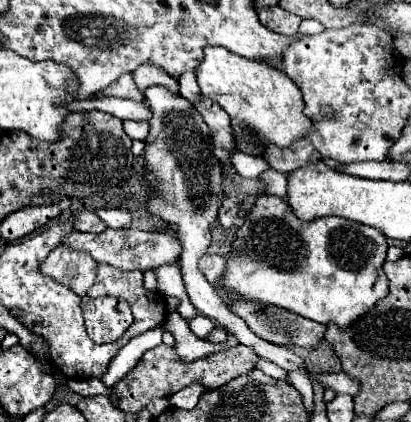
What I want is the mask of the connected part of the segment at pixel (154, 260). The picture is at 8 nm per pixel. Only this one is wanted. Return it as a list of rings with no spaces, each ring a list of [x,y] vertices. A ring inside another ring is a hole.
[[[107,228],[101,234],[71,232],[69,236],[65,236],[65,240],[61,244],[69,246],[73,250],[91,254],[91,258],[99,264],[109,264],[119,270],[141,270],[141,272],[145,272],[149,268],[163,266],[163,264],[177,264],[177,258],[181,254],[181,244],[175,236],[143,232],[143,230],[133,230],[133,228],[119,228],[119,230]]]

